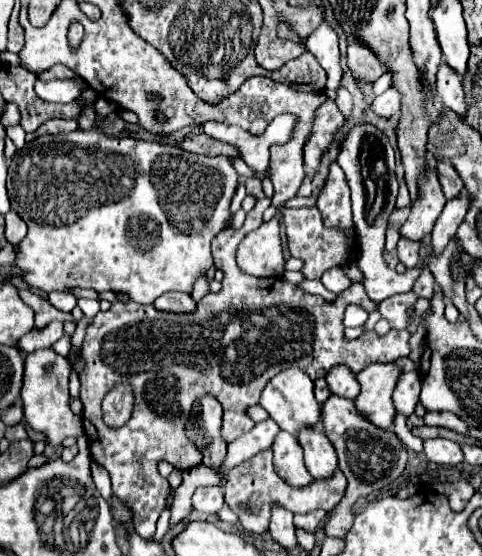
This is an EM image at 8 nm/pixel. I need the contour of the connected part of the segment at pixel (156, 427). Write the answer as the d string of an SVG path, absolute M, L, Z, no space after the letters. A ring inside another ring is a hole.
M270 199L256 201L254 209L246 213L244 227L240 231L228 229L220 231L218 237L212 241L212 255L214 265L224 271L222 291L208 293L196 307L194 313L168 313L158 311L154 305L138 305L134 301L128 303L114 303L108 311L100 311L92 325L86 329L86 339L82 345L82 359L84 369L80 373L80 399L84 403L84 431L90 439L90 453L96 463L100 463L112 479L114 495L120 497L132 511L134 511L134 531L142 539L150 539L156 531L156 521L160 513L168 507L169 483L163 478L157 465L160 461L172 463L176 469L186 471L202 463L202 451L190 441L186 435L186 421L192 411L194 401L204 395L212 395L220 401L224 415L222 415L222 439L226 443L238 439L242 433L254 427L254 421L246 415L246 409L256 405L264 385L276 373L288 367L300 367L312 381L326 377L326 373L334 365L348 365L352 373L357 374L370 363L390 363L400 357L410 355L410 331L392 329L388 335L378 335L374 331L360 335L354 341L344 337L344 312L348 305L364 305L372 311L374 303L368 297L365 288L360 283L353 283L346 291L338 294L336 302L326 303L322 297L310 295L300 287L288 283L282 277L252 277L244 273L236 265L236 249L238 243L254 229L262 225L262 213L270 207ZM128 381L134 387L134 413L132 419L120 429L108 429L102 421L100 401L108 389L116 383Z

